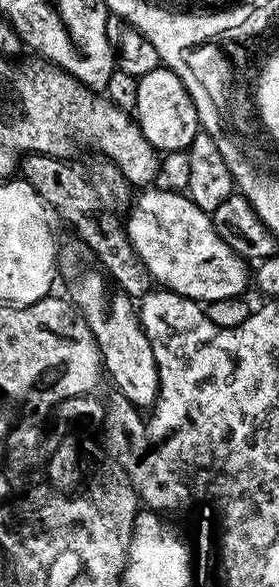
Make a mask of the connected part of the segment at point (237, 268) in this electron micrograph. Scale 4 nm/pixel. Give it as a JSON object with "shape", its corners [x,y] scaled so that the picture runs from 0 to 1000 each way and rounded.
{"shape":[[[513,322],[480,334],[477,344],[466,348],[462,358],[448,366],[448,392],[462,411],[477,417],[484,429],[498,433],[498,443],[527,453],[527,463],[541,467],[545,477],[573,491],[616,496],[638,503],[659,503],[670,509],[695,509],[717,518],[746,520],[756,514],[792,513],[799,508],[853,509],[875,501],[871,494],[892,489],[892,455],[889,450],[835,424],[821,424],[821,417],[806,417],[806,411],[774,397],[767,383],[756,380],[756,370],[746,361],[717,356],[667,330],[606,325],[595,322],[566,322],[570,325],[541,325],[556,322]]]}

